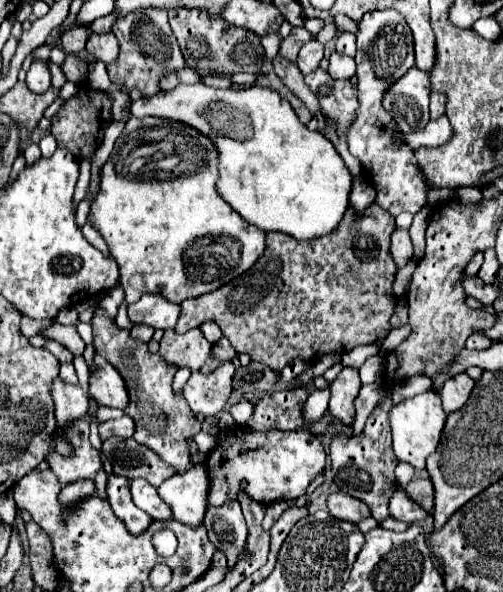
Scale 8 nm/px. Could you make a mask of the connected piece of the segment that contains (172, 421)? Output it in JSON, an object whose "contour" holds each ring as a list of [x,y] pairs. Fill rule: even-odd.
{"contour":[[[103,308],[95,310],[91,326],[95,352],[111,362],[127,384],[129,404],[125,408],[125,414],[131,416],[135,422],[133,438],[163,456],[163,460],[167,460],[167,464],[171,464],[179,474],[185,472],[189,468],[189,448],[185,440],[201,432],[201,422],[197,422],[185,398],[181,394],[175,394],[171,388],[177,366],[165,362],[161,354],[149,352],[147,344],[131,338],[129,330],[117,328],[115,320]]]}

